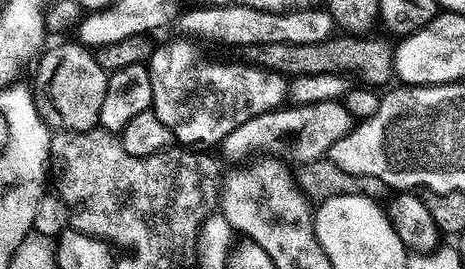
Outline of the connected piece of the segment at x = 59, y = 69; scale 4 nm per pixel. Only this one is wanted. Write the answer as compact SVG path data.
M66 44L63 48L48 53L47 56L42 54L37 57L38 73L34 76L32 91L34 99L38 101L38 112L42 115L42 120L51 129L59 132L87 132L89 128L99 127L100 106L104 106L108 73L101 68L97 55L91 49L71 44Z

